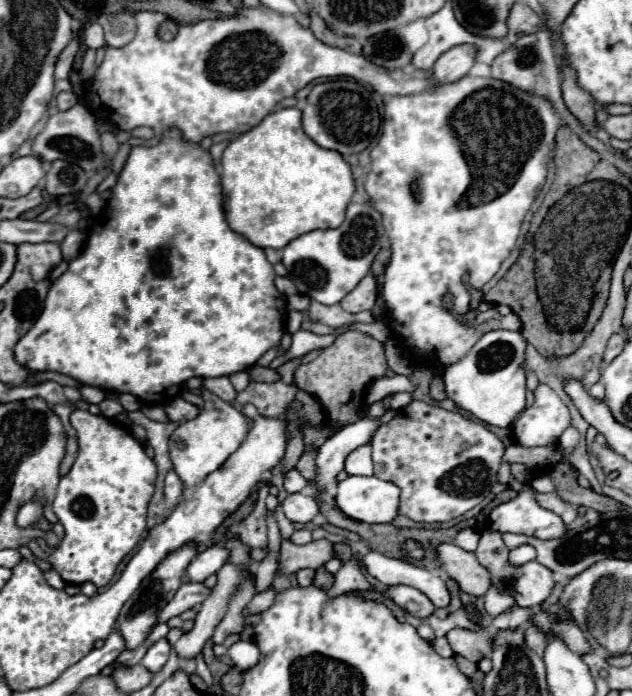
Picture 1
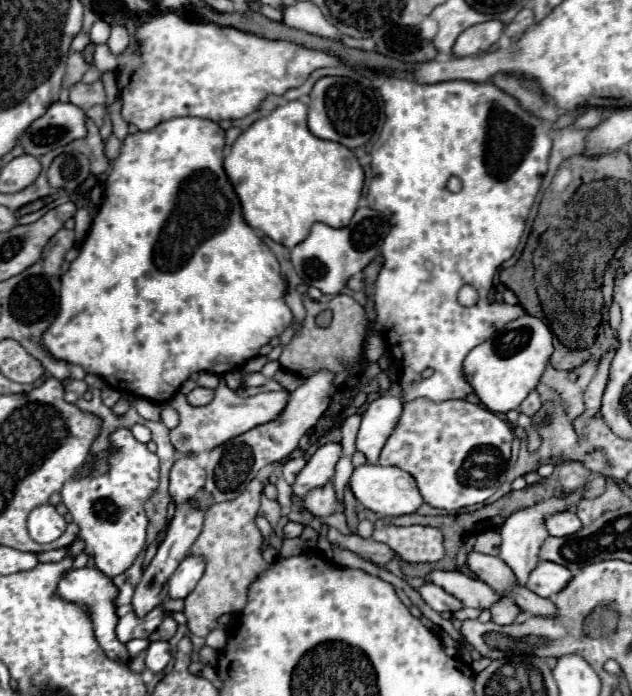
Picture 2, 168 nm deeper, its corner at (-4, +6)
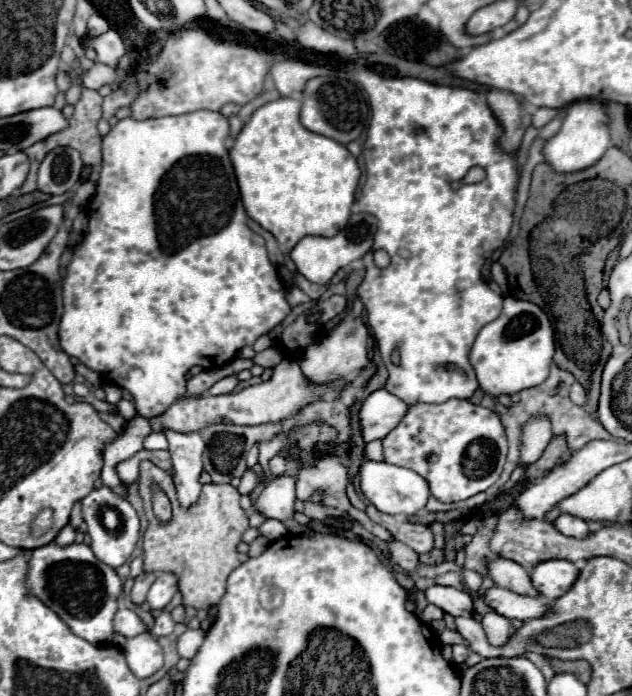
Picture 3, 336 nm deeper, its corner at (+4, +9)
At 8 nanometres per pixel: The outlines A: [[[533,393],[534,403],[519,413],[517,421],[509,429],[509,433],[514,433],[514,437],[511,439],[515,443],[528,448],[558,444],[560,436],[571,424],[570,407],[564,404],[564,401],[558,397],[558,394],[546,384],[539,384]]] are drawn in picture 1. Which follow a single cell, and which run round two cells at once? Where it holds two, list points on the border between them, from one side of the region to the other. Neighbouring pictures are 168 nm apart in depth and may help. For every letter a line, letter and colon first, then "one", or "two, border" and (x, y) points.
A: one

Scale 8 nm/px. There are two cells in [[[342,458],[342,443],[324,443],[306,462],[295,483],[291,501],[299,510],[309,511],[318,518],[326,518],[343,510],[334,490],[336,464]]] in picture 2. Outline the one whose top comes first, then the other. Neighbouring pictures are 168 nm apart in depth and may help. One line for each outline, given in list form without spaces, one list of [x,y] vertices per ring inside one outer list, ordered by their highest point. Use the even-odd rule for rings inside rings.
[[[324,443],[306,462],[295,483],[292,484],[292,493],[304,497],[312,489],[322,488],[333,482],[336,464],[342,458],[342,443]]]
[[[333,482],[322,488],[310,490],[304,497],[292,494],[291,501],[299,510],[309,511],[320,519],[343,510],[343,504],[337,502]]]

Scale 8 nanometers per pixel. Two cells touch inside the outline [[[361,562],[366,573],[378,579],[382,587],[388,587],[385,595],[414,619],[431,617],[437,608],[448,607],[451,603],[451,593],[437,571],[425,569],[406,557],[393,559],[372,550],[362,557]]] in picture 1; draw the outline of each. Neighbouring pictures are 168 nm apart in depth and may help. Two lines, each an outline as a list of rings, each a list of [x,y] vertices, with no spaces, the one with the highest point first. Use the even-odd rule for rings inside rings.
[[[372,550],[362,557],[361,562],[366,573],[378,579],[382,587],[414,587],[430,598],[437,608],[448,607],[451,603],[451,593],[437,571],[425,569],[406,557],[393,559]]]
[[[407,585],[389,586],[384,592],[388,598],[391,598],[401,609],[406,611],[414,619],[428,618],[434,615],[435,607],[430,598],[425,597],[424,593]]]

